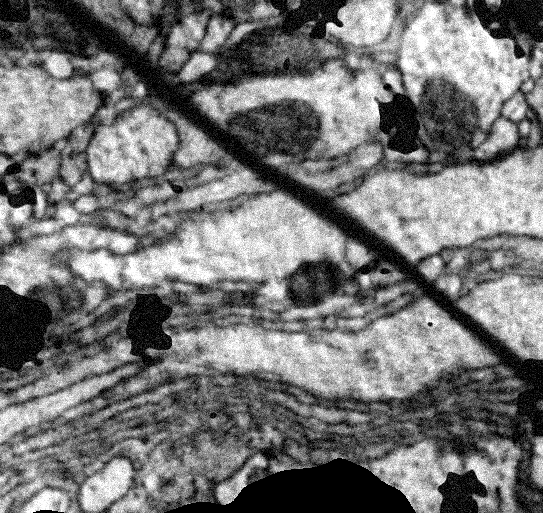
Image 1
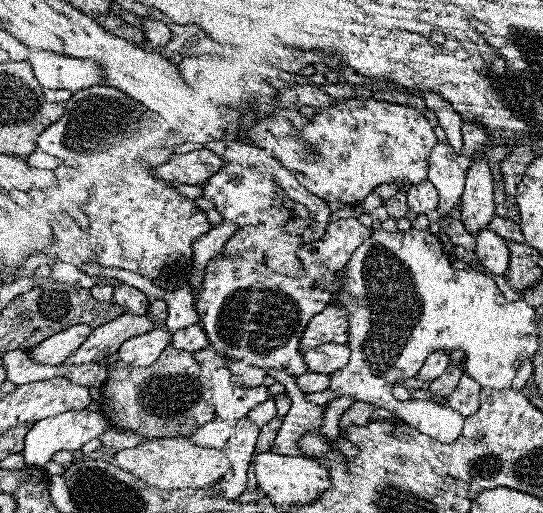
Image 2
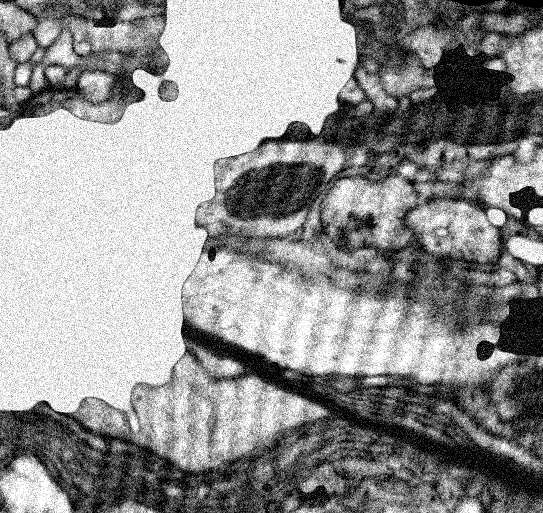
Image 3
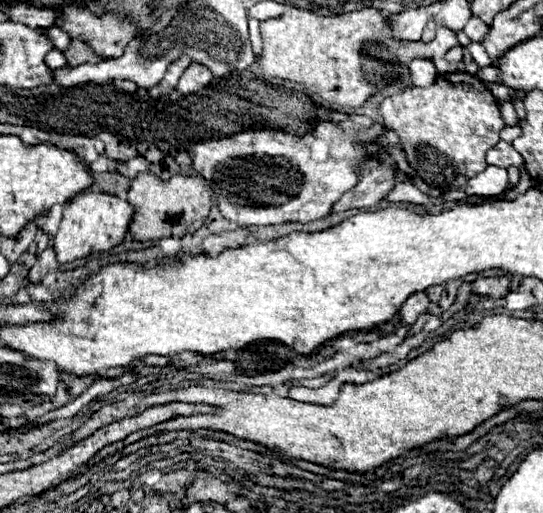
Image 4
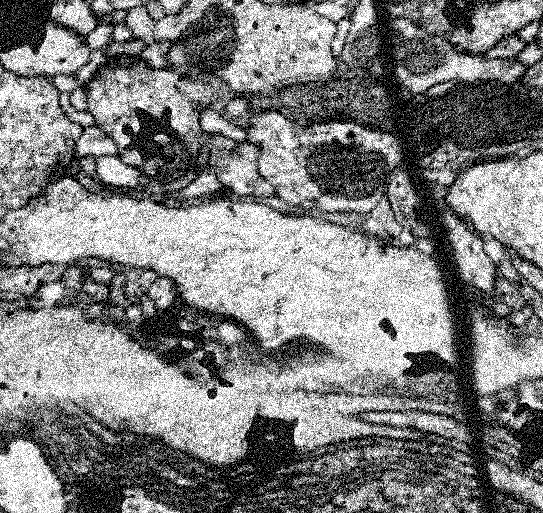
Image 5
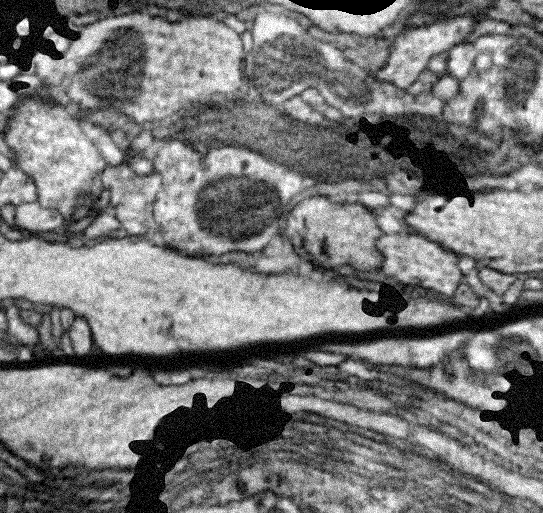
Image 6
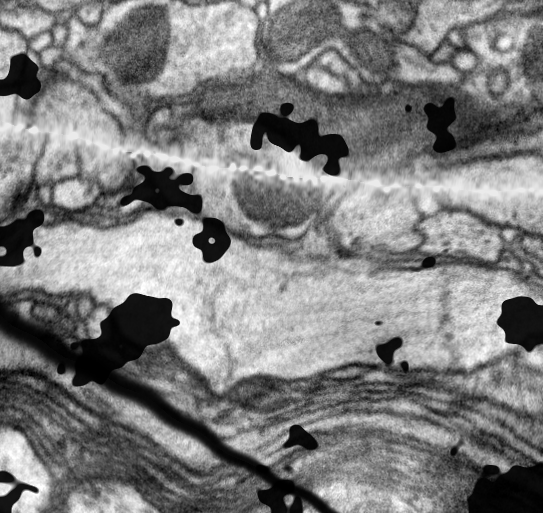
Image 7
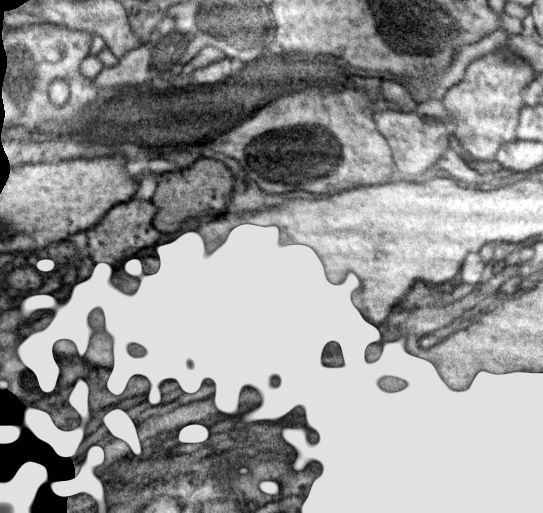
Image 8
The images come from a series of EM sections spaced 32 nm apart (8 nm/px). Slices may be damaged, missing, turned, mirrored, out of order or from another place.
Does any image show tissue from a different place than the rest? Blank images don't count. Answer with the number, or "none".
2

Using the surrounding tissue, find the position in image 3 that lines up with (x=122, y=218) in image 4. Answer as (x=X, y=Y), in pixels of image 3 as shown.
(x=423, y=223)

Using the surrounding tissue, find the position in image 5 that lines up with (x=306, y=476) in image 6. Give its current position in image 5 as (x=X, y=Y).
(x=403, y=490)

